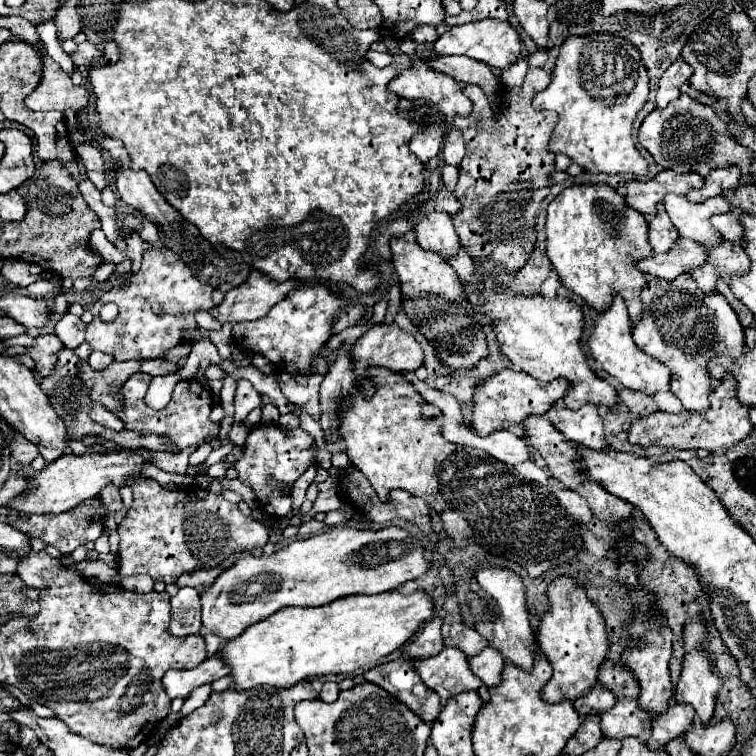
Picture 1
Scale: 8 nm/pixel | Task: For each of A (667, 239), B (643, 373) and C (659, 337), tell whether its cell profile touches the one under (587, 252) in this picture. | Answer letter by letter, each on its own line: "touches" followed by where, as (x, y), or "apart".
A: touches (646, 237)
B: touches (624, 304)
C: touches (641, 302)

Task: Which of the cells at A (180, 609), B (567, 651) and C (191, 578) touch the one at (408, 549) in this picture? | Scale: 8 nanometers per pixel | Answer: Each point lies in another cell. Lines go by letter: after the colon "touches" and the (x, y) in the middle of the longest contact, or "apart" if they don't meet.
A: touches (199, 610)
B: apart
C: touches (212, 583)

